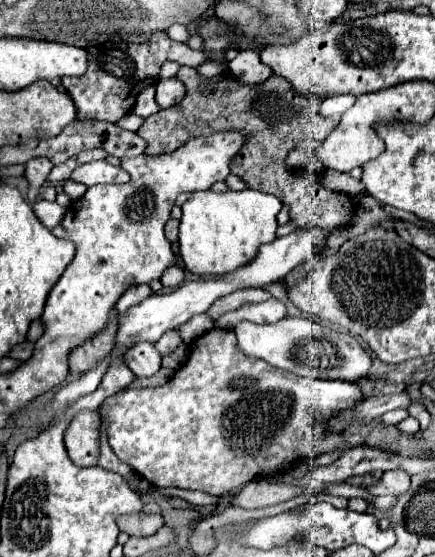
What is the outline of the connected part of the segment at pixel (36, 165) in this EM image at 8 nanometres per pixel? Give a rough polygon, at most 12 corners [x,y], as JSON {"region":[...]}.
{"region":[[50,159],[26,163],[30,201],[46,181],[52,167]]}

